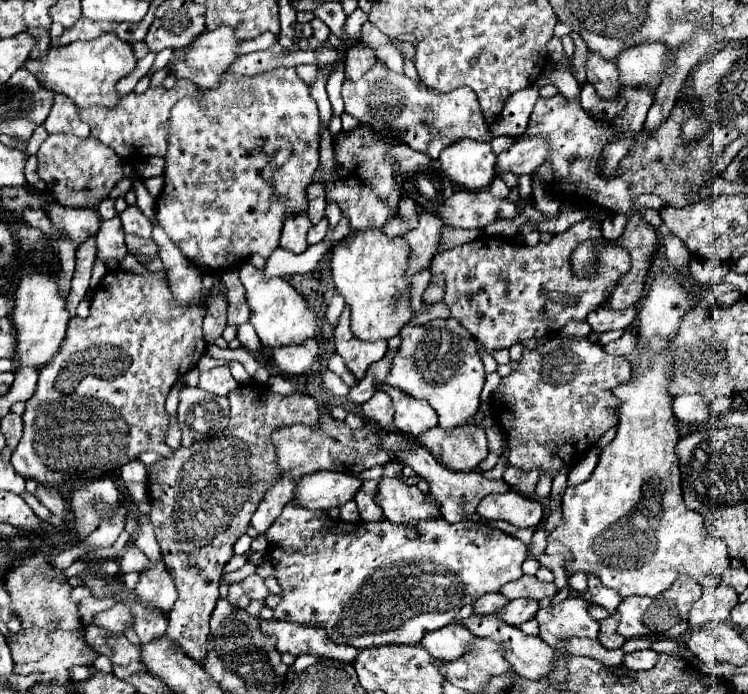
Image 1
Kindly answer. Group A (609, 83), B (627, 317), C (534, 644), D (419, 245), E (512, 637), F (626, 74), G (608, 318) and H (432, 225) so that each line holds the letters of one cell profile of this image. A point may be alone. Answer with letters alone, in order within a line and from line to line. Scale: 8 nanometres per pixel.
A
B G
C E
D H
F

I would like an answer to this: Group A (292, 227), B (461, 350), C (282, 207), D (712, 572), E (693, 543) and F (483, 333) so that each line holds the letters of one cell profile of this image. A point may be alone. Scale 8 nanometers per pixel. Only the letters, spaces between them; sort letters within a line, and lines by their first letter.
A
B
C
D E
F

